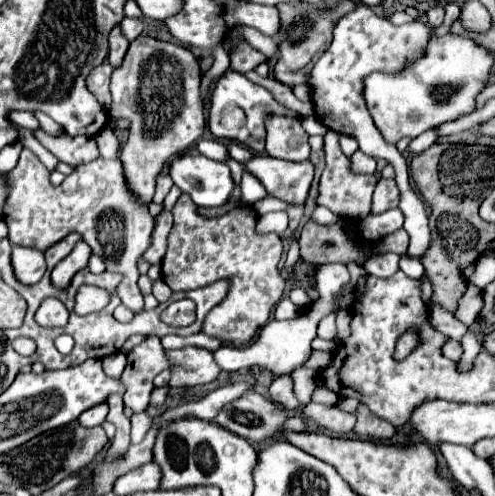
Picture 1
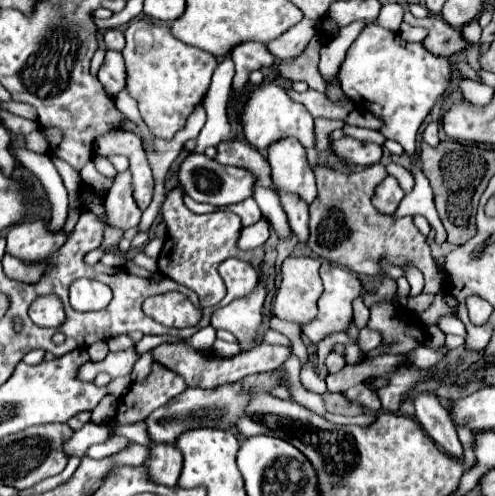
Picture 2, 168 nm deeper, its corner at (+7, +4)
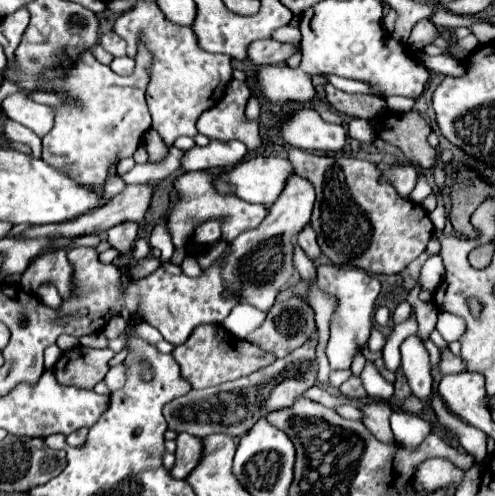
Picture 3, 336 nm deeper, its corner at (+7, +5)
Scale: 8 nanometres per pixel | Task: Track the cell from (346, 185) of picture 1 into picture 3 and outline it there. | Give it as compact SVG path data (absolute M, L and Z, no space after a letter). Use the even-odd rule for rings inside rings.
M352 118L350 124L348 124L348 134L352 140L358 140L358 142L364 142L364 144L372 144L376 140L376 134L374 130L370 128L370 124L366 120L360 120L360 118Z

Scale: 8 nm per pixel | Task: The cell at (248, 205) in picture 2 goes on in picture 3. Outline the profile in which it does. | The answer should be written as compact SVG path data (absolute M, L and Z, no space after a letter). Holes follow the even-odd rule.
M186 172L182 176L176 178L174 188L178 192L178 202L174 206L174 210L168 216L168 232L172 236L172 244L174 248L184 248L190 240L190 232L196 224L208 220L208 218L218 218L224 216L224 240L232 242L236 236L240 236L246 230L256 228L256 224L260 224L266 216L266 208L260 204L248 204L236 196L220 196L214 188L212 188L212 174L210 172Z

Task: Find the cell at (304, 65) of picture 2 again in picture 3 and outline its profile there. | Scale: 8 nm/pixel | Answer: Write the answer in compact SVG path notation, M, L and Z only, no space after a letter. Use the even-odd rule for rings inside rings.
M324 86L324 90L326 100L332 104L332 108L346 116L370 120L380 116L380 112L386 108L384 98L376 98L370 94L346 94L342 90L336 90L334 86Z

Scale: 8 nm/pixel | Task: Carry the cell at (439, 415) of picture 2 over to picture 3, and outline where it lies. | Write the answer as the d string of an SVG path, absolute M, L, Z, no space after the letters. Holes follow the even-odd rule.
M408 336L402 346L402 372L408 378L408 384L412 388L412 394L428 404L432 394L432 376L430 376L430 358L426 348L416 336Z

